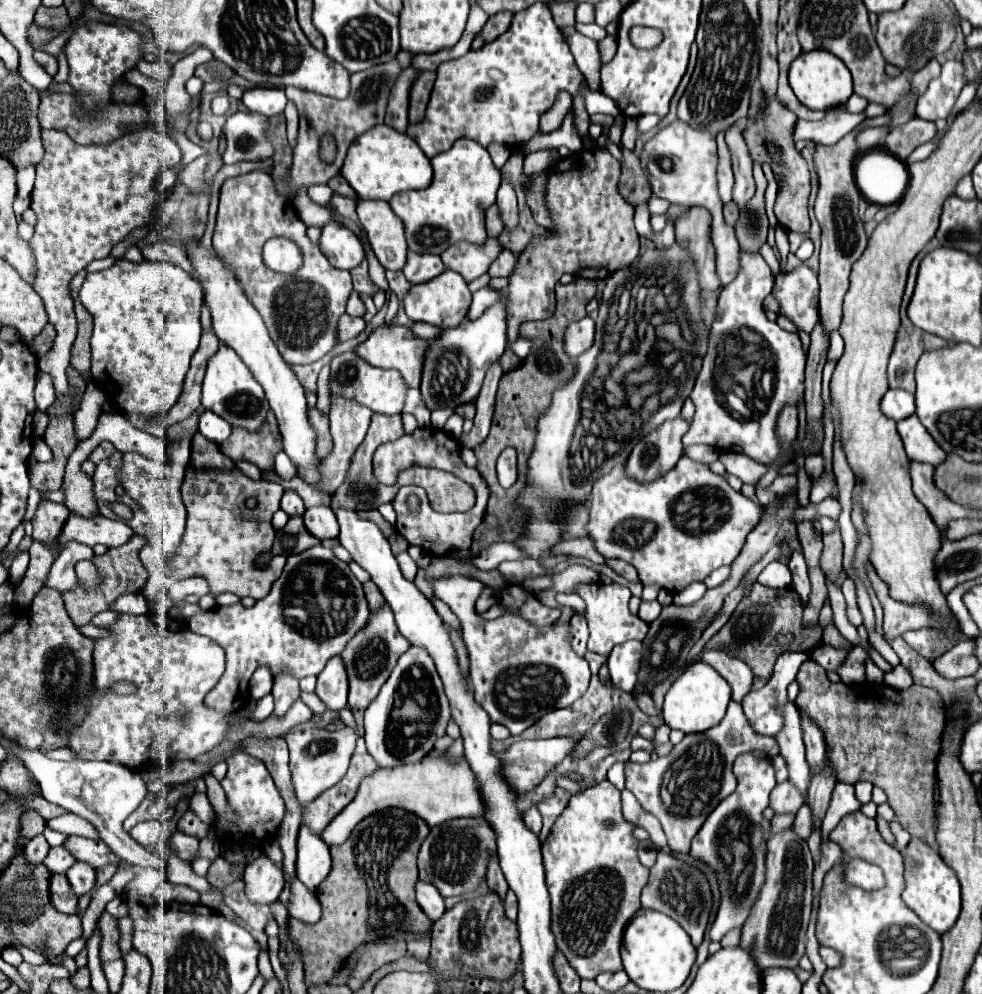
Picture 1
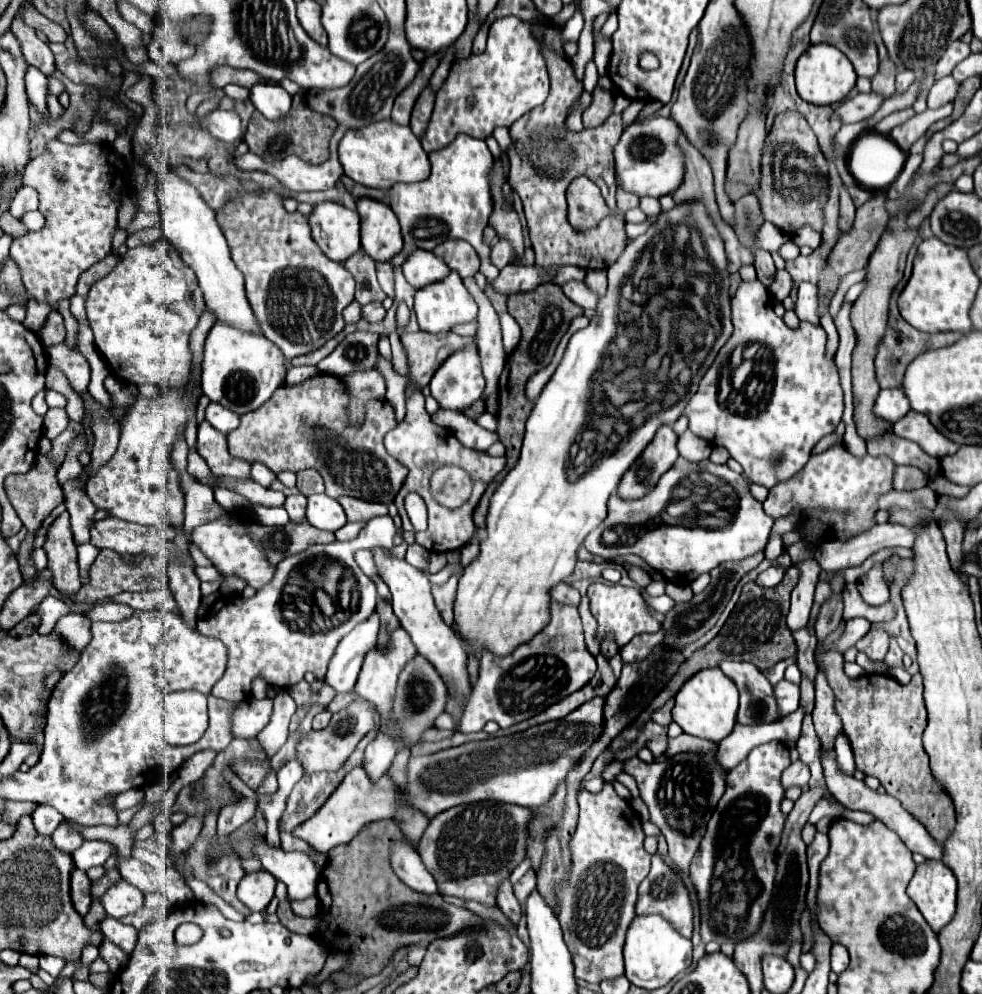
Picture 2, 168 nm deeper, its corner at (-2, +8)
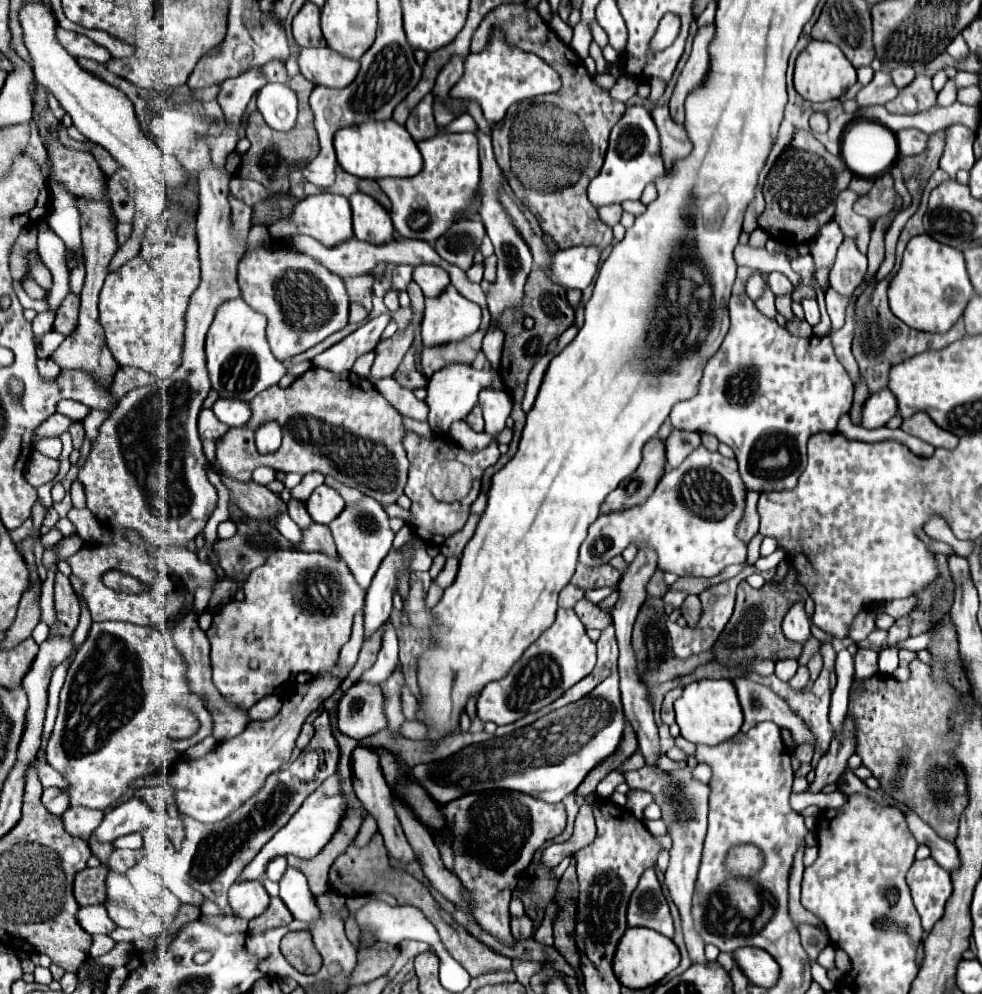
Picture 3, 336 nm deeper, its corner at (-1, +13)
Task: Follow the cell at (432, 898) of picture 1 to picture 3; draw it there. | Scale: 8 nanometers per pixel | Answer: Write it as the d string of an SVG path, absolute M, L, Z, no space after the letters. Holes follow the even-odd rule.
M356 747L356 749L352 751L352 771L354 771L354 775L352 775L354 793L356 793L356 797L362 801L366 813L370 813L370 815L376 819L378 831L380 831L380 835L384 837L384 845L386 845L388 853L390 853L392 857L396 857L398 861L402 861L404 865L410 863L410 861L414 861L414 859L416 859L416 857L414 857L414 851L412 851L412 847L410 847L410 843L406 841L406 837L404 837L404 833L402 833L402 827L400 827L400 821L398 821L396 811L394 811L392 791L390 791L386 779L382 777L380 763L378 763L378 755L376 755L372 749L368 749L368 747Z

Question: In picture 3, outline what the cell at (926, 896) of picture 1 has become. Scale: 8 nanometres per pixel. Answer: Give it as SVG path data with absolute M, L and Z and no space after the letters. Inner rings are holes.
M928 857L924 861L914 861L906 881L912 891L914 905L922 917L922 927L926 933L930 933L934 923L942 919L944 905L952 895L950 873Z

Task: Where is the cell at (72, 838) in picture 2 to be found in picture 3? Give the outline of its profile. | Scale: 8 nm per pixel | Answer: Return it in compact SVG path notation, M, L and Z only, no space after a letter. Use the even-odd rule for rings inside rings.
M70 807L64 815L64 827L70 835L80 835L84 839L88 839L92 835L92 831L96 831L96 827L102 821L102 811L96 809L88 809L88 807Z

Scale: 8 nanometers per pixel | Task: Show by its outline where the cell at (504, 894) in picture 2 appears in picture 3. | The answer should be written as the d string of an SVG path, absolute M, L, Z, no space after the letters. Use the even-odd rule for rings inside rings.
M528 915L520 917L520 919L512 919L512 935L514 939L530 939L534 933L532 921Z

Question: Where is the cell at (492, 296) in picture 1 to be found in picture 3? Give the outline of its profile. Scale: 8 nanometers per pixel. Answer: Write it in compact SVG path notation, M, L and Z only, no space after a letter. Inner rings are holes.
M570 247L554 253L552 267L546 273L554 283L564 289L586 289L598 271L600 249L592 247Z

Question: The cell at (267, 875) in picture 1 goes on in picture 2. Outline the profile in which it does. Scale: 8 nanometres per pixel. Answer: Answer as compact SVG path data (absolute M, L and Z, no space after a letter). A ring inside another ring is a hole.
M267 870L249 872L241 880L237 888L237 896L253 912L263 912L275 894L275 884L277 884L277 878Z

